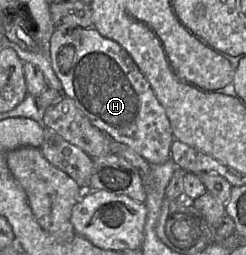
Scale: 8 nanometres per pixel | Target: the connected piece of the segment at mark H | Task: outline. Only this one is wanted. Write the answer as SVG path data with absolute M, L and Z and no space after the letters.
M94 27L56 29L50 39L48 56L62 84L63 94L75 102L93 126L129 146L151 165L160 165L171 159L174 137L169 118L150 83L121 45L103 37Z

